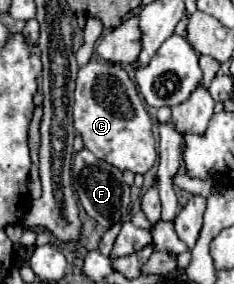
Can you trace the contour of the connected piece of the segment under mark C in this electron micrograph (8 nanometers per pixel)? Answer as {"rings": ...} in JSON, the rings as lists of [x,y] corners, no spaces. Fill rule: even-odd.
{"rings":[[[91,58],[79,68],[73,122],[75,132],[79,132],[83,138],[85,148],[121,172],[131,170],[133,174],[147,174],[159,158],[151,130],[151,118],[143,108],[135,82],[119,64]]]}

